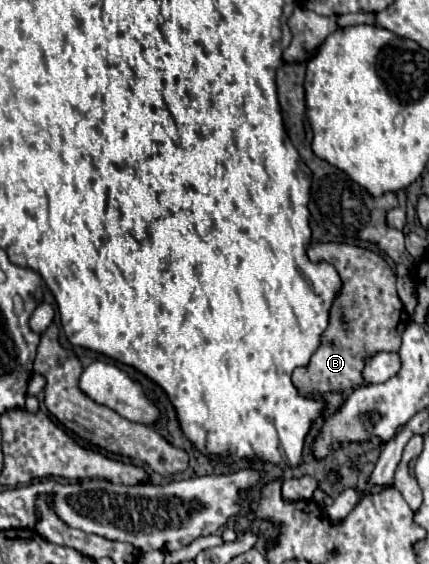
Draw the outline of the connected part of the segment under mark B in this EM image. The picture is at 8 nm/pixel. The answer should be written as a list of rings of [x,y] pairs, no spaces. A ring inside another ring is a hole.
[[[312,244],[306,250],[312,262],[332,264],[342,280],[342,288],[330,308],[330,322],[322,334],[322,344],[312,354],[310,364],[292,372],[292,384],[302,396],[340,392],[364,384],[362,370],[366,356],[378,352],[398,352],[400,336],[410,318],[396,294],[396,274],[384,258],[360,246],[350,244]]]

